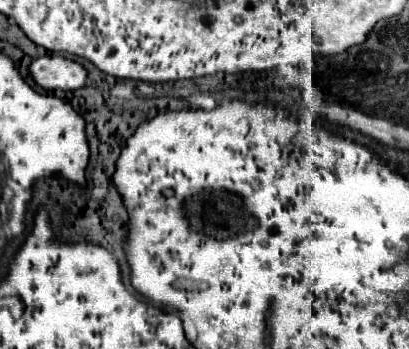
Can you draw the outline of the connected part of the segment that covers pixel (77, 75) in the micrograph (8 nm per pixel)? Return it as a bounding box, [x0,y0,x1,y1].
[31,56,87,90]

